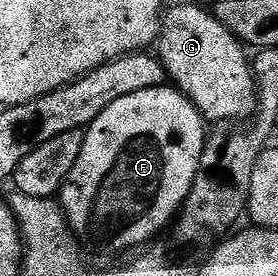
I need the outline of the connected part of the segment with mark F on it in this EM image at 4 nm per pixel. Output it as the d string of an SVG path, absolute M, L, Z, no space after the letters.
M163 87L161 89L145 89L136 91L132 95L124 95L124 99L116 99L112 107L108 107L96 120L85 130L86 138L84 147L80 151L80 159L76 159L76 167L68 175L68 179L62 185L60 204L62 212L66 214L66 221L70 224L70 231L79 242L91 241L110 253L126 253L137 245L146 245L162 228L169 226L179 215L179 210L188 199L192 191L193 180L196 179L197 169L200 167L201 153L205 149L208 138L208 125L196 106L186 96L178 92L174 87Z

